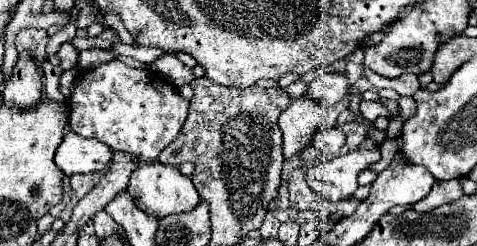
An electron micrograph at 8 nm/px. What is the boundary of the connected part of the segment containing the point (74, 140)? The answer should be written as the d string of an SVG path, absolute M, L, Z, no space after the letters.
M68 131L60 147L56 149L56 165L66 175L76 173L94 173L102 171L112 159L110 147L98 143L96 139L86 139Z

